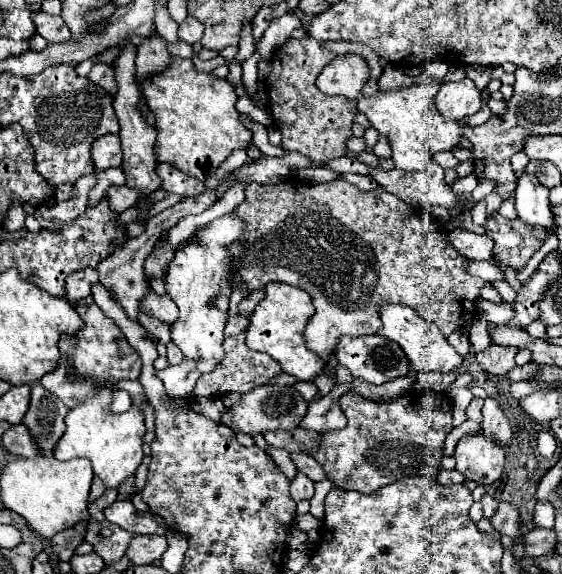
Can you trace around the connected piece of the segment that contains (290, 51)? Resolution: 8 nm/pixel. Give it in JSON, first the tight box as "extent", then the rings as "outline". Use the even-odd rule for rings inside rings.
{"extent":[267,37,383,167],"outline":[[[311,37],[303,39],[289,39],[285,45],[281,45],[273,59],[271,59],[271,73],[267,77],[267,107],[271,113],[271,119],[275,127],[281,131],[281,147],[283,151],[291,153],[297,151],[313,161],[315,167],[323,167],[325,161],[337,159],[347,153],[347,139],[351,137],[353,120],[357,113],[357,101],[343,97],[343,95],[325,95],[317,89],[315,79],[323,71],[329,61],[333,61],[337,55],[343,53],[359,53],[367,59],[371,77],[367,85],[363,87],[361,95],[373,95],[377,93],[377,79],[383,73],[379,65],[377,53],[369,49],[367,45],[353,43],[353,41],[315,41]]]}

